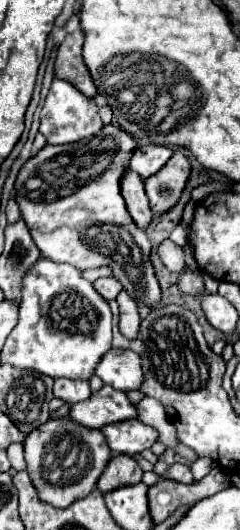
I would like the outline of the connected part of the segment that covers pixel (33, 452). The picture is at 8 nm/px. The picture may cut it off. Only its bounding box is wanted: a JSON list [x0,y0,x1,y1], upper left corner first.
[25,417,111,507]

